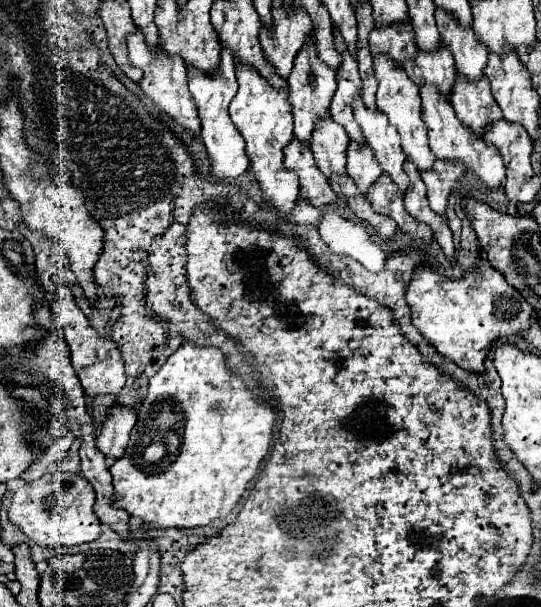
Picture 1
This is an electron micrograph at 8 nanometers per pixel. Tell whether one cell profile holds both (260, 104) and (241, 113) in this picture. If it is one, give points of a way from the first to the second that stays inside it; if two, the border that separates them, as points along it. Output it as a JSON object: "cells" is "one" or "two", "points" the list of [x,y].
{"cells":"one","points":[[250,110]]}

